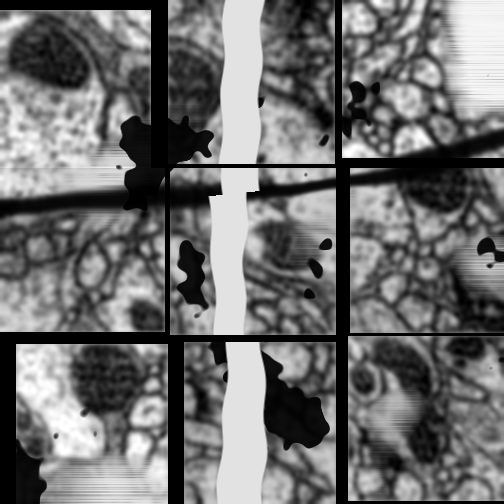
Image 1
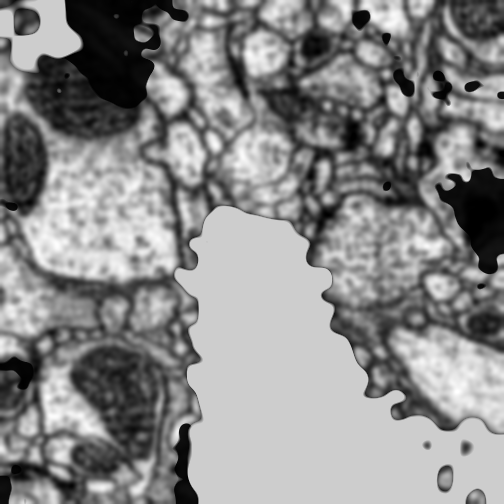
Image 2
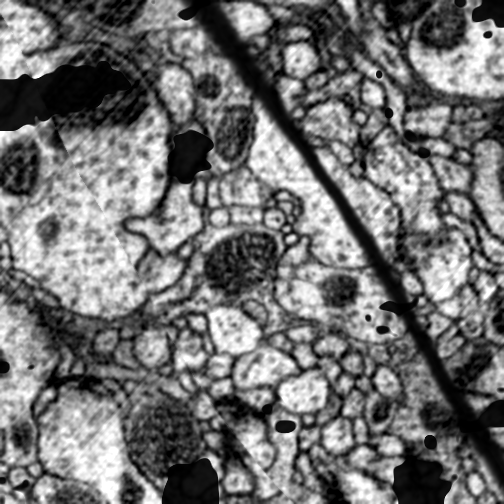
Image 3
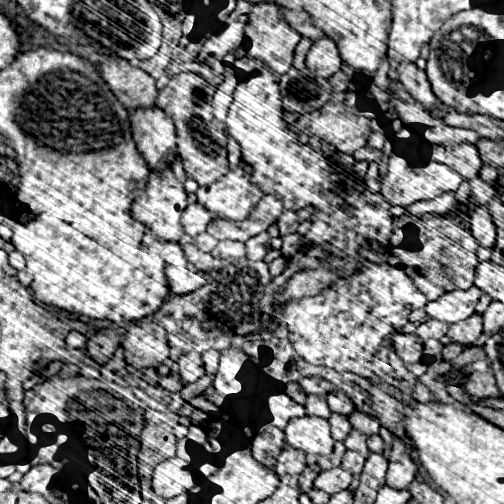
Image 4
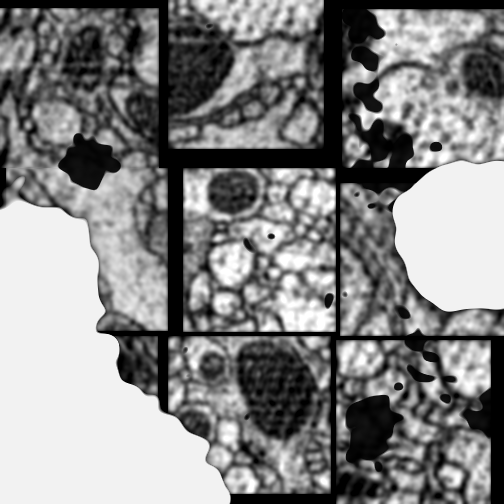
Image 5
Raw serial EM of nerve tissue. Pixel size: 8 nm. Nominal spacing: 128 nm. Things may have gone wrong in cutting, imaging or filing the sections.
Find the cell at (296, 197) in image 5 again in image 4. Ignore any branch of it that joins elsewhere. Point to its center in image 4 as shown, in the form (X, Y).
(311, 434)

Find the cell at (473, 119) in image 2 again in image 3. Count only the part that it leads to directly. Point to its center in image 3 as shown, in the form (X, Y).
(430, 121)

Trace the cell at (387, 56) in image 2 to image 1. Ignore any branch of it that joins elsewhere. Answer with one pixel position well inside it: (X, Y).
(427, 73)

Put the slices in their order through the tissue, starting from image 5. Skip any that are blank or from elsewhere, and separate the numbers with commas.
5, 1, 3, 4, 2

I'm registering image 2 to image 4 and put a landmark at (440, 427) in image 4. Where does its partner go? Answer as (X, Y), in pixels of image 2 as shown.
(456, 363)

